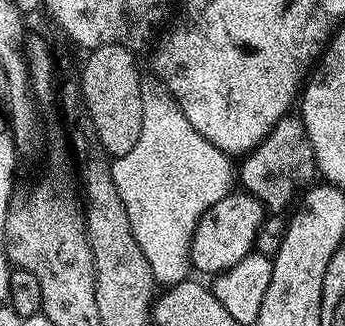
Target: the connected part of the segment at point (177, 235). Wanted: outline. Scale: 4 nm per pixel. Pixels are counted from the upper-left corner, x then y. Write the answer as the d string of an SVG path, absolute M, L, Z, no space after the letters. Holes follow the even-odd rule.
M162 87L143 90L143 130L136 146L111 166L113 183L129 211L137 243L149 259L156 282L170 287L186 281L191 264L191 240L197 223L237 185L232 158L205 139L185 119L179 105ZM188 269L188 273L187 273Z

